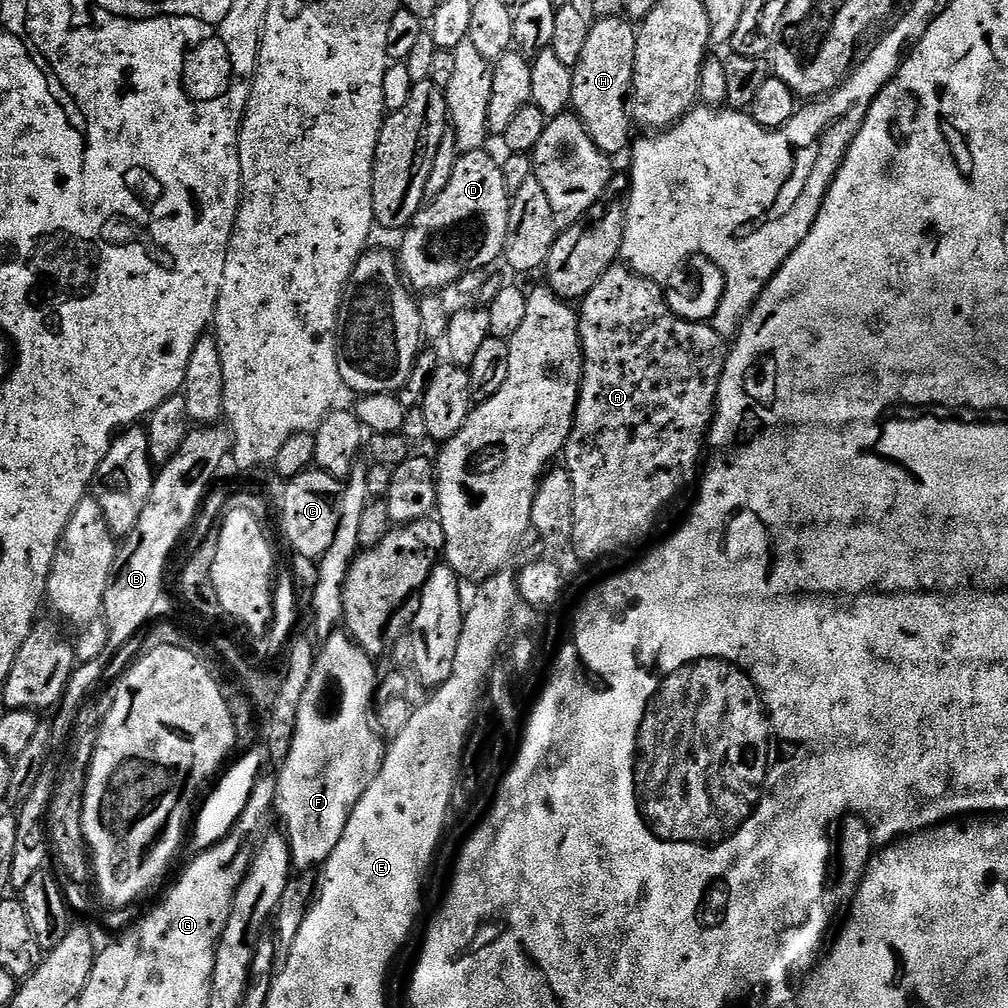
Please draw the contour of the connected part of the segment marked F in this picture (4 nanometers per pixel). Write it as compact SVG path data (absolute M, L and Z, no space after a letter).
M336 630L327 637L328 640L324 644L324 649L321 647L316 653L316 664L312 668L310 674L310 682L306 686L306 694L302 694L302 702L299 706L299 713L296 715L296 732L293 734L290 743L287 745L288 757L284 760L284 769L278 772L275 811L280 811L281 816L285 822L288 823L288 830L286 829L288 839L292 847L292 860L297 869L306 868L302 870L312 870L315 866L323 865L324 861L328 859L329 854L338 846L338 842L344 836L344 831L348 825L348 819L352 816L352 811L355 810L356 804L364 796L364 791L371 786L373 780L379 774L382 767L382 744L380 748L380 736L376 725L375 705L378 696L378 689L380 686L380 673L378 674L375 664L367 651L347 631Z

